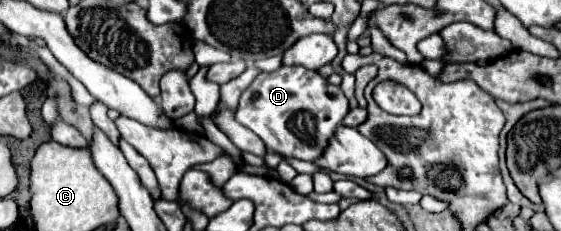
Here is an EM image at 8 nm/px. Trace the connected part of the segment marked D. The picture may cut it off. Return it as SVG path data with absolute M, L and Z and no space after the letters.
M280 66L276 72L258 74L242 92L236 120L254 130L268 150L310 162L324 152L328 138L342 124L346 112L348 100L340 86L332 86L318 72L306 70L304 66Z

